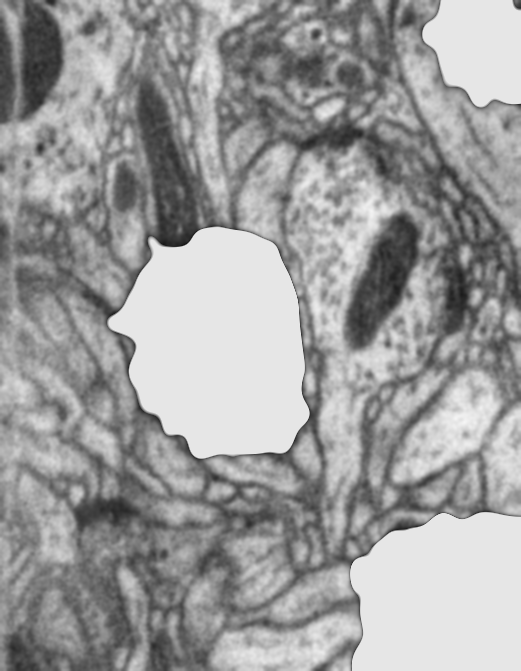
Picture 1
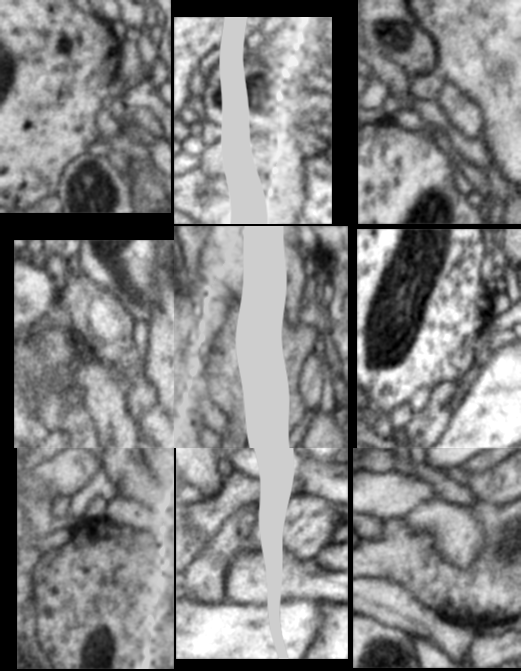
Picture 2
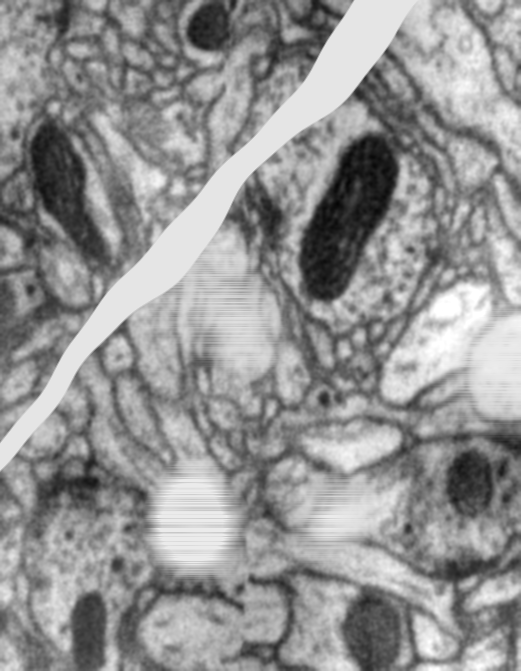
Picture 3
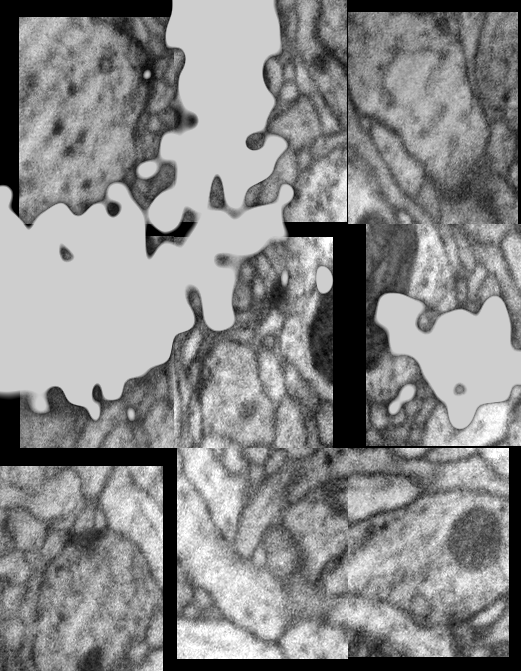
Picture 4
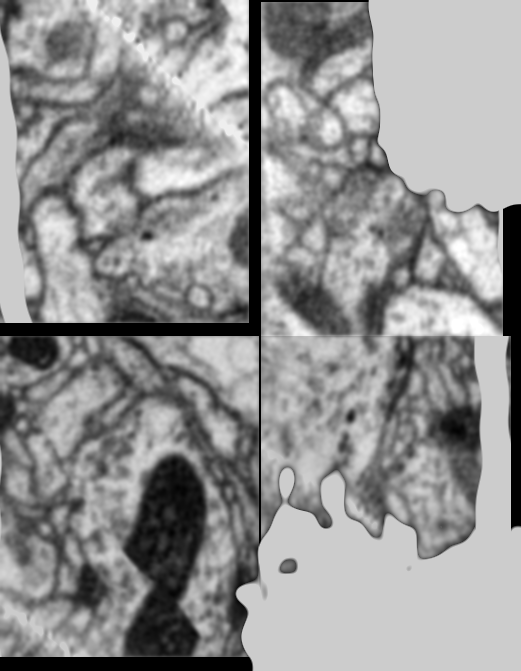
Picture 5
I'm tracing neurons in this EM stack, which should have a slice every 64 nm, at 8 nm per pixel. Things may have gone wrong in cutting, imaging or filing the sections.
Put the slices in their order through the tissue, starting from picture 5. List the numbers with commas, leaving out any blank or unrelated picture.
5, 4, 3, 2, 1

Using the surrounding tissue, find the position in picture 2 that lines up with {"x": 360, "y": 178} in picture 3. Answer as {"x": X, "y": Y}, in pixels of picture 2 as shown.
{"x": 420, "y": 235}

